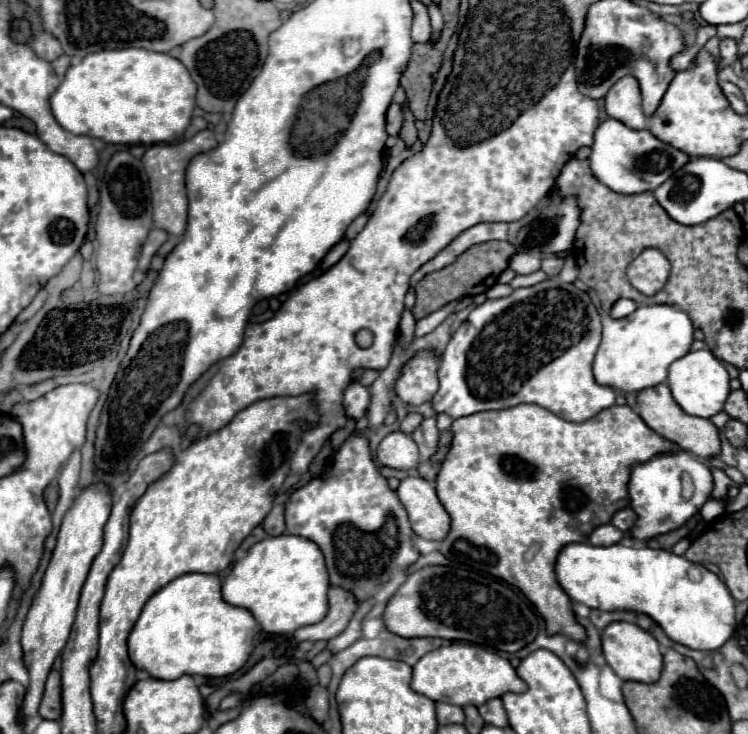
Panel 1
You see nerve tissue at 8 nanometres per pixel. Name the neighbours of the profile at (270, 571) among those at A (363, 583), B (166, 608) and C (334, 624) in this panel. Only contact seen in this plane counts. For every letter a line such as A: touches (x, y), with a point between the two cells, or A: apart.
A: touches (319, 550)
B: touches (237, 606)
C: touches (321, 619)

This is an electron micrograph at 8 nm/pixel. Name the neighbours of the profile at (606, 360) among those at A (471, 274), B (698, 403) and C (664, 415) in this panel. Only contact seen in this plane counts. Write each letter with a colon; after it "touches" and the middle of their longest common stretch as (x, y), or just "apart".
A: apart
B: touches (673, 362)
C: touches (651, 387)

